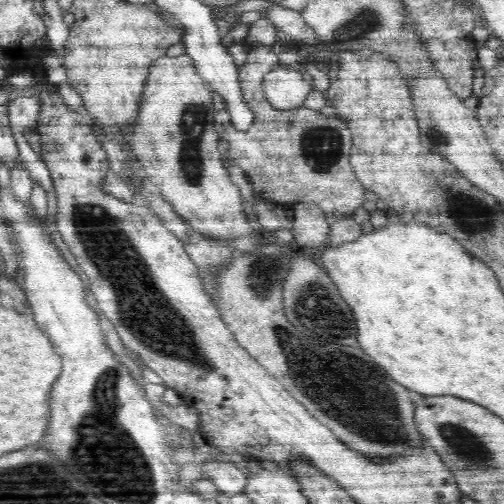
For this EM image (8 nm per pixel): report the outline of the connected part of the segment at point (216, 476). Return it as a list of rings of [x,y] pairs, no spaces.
[[[232,461],[224,462],[206,462],[204,464],[204,474],[210,477],[218,492],[227,495],[238,494],[244,490],[246,477],[244,471],[240,471],[239,464],[232,463]]]

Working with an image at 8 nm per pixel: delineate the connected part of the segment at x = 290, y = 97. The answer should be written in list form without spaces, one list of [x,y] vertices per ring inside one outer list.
[[[280,64],[265,74],[262,82],[267,101],[280,111],[304,106],[311,89],[311,83],[302,77],[302,73]]]

